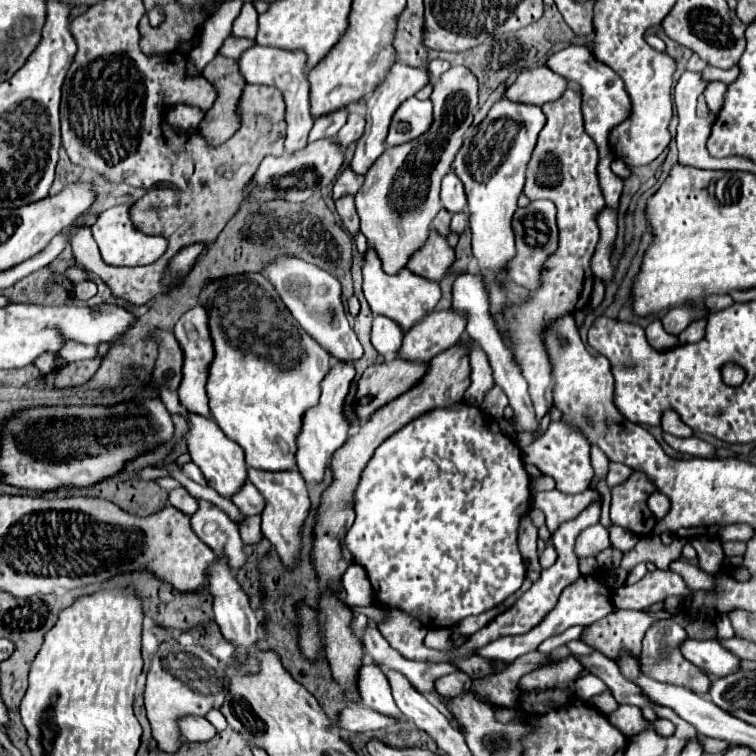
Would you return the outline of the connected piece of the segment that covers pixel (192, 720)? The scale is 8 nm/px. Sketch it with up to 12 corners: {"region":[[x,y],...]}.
{"region":[[183,717],[187,741],[211,741],[217,731],[205,717]]}

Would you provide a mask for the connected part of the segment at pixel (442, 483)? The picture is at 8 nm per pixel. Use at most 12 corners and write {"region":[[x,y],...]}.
{"region":[[481,409],[377,447],[345,537],[427,629],[523,585],[531,477]]}

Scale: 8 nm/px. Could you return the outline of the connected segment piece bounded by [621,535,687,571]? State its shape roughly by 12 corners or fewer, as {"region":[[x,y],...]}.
{"region":[[659,535],[641,537],[623,555],[621,567],[633,569],[651,561],[667,571],[681,557],[687,539],[663,545]]}

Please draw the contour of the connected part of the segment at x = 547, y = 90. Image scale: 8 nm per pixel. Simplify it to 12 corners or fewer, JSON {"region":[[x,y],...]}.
{"region":[[545,65],[521,71],[505,97],[545,105],[567,89]]}

